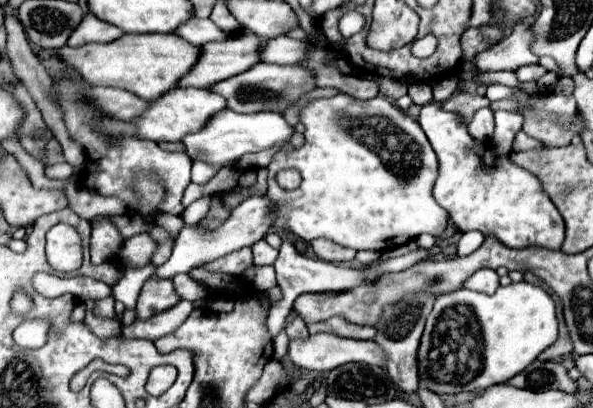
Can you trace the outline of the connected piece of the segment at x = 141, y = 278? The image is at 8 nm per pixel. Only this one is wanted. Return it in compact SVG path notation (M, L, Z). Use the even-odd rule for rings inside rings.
M154 263L142 267L142 269L126 269L124 275L116 285L112 285L112 297L116 301L124 301L126 309L133 309L136 306L142 285L146 279L154 273Z

